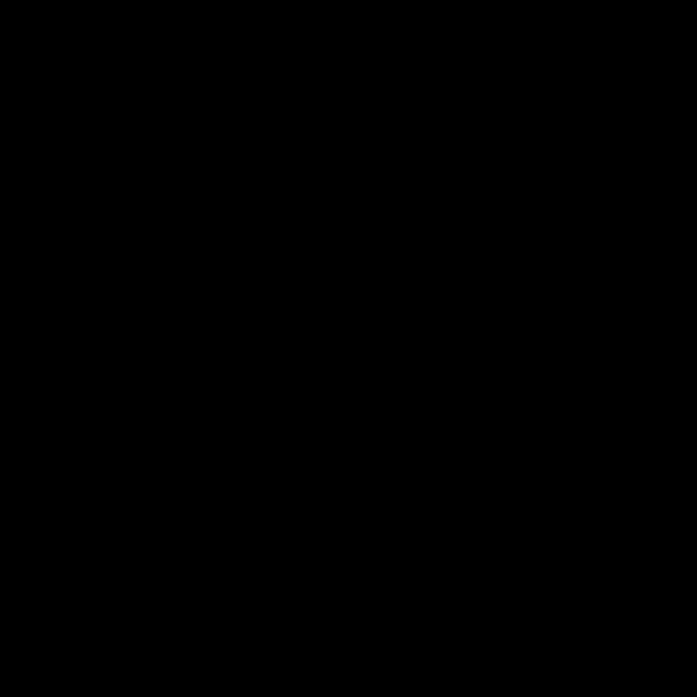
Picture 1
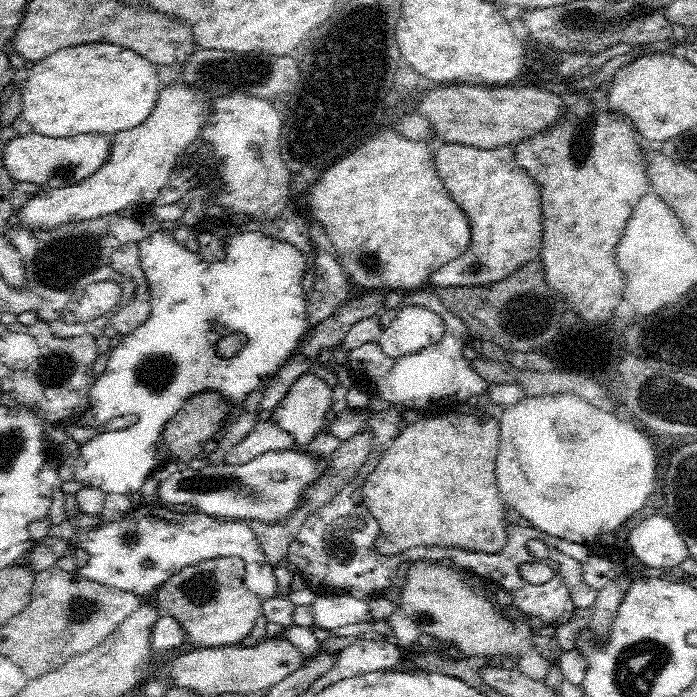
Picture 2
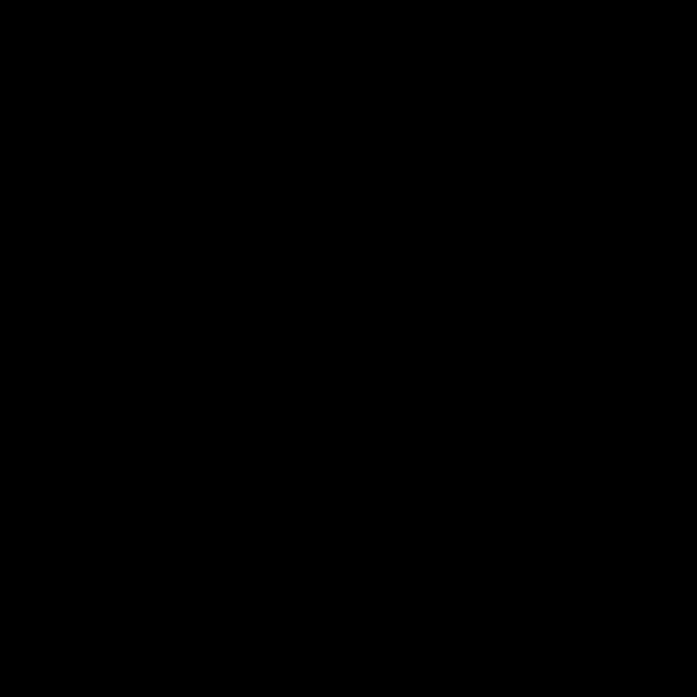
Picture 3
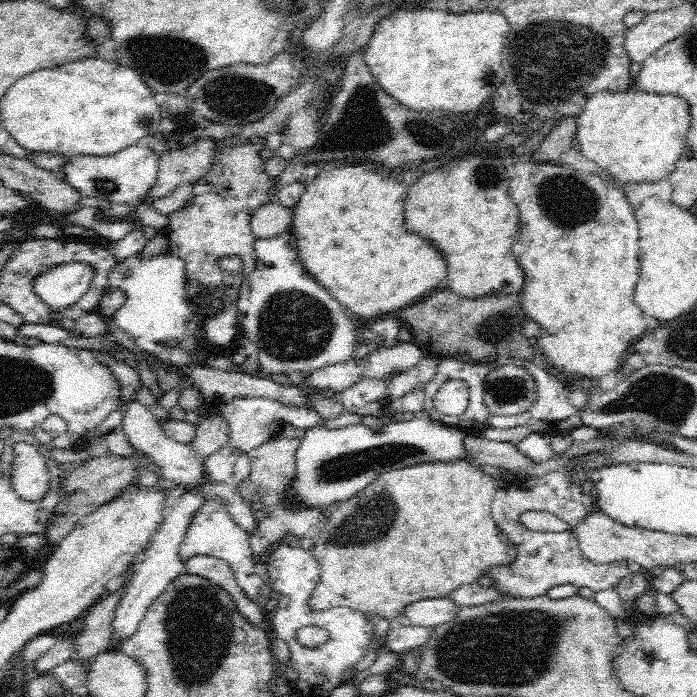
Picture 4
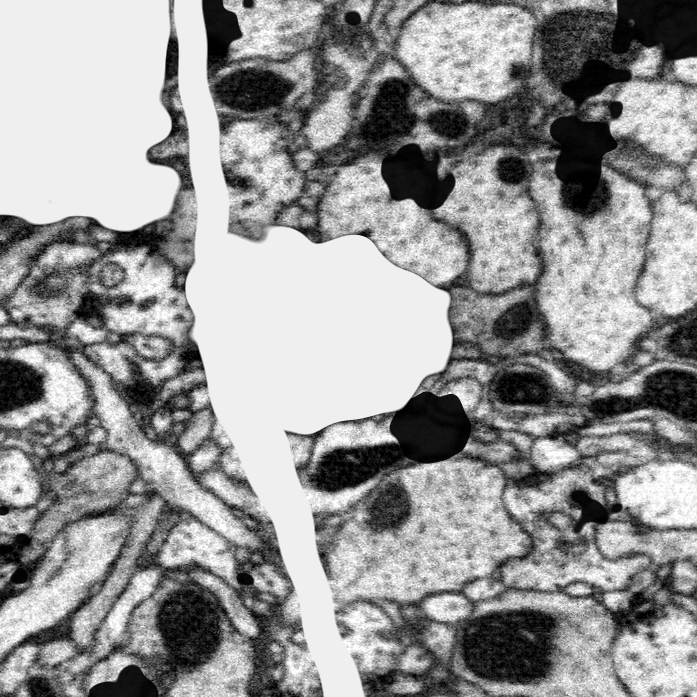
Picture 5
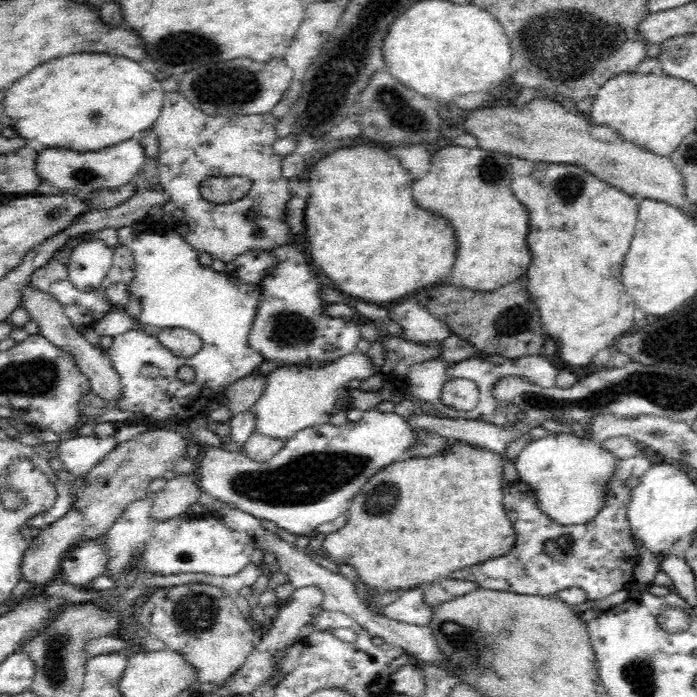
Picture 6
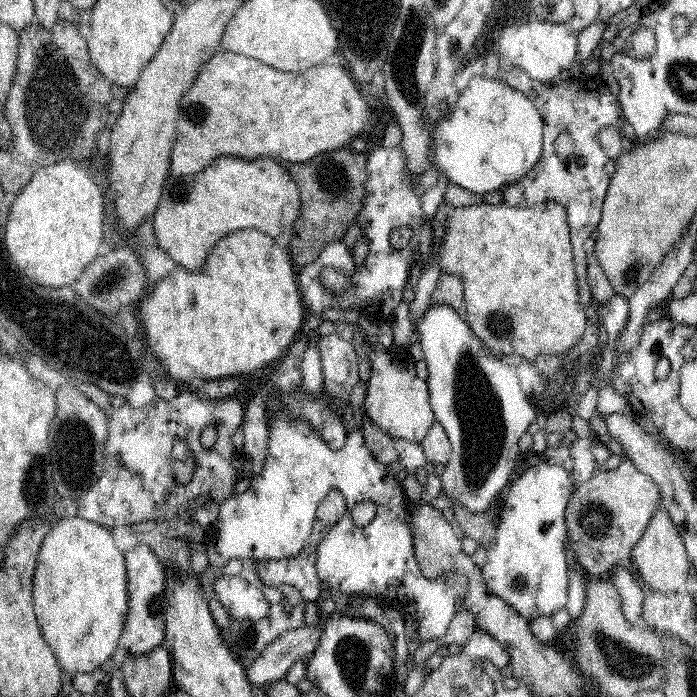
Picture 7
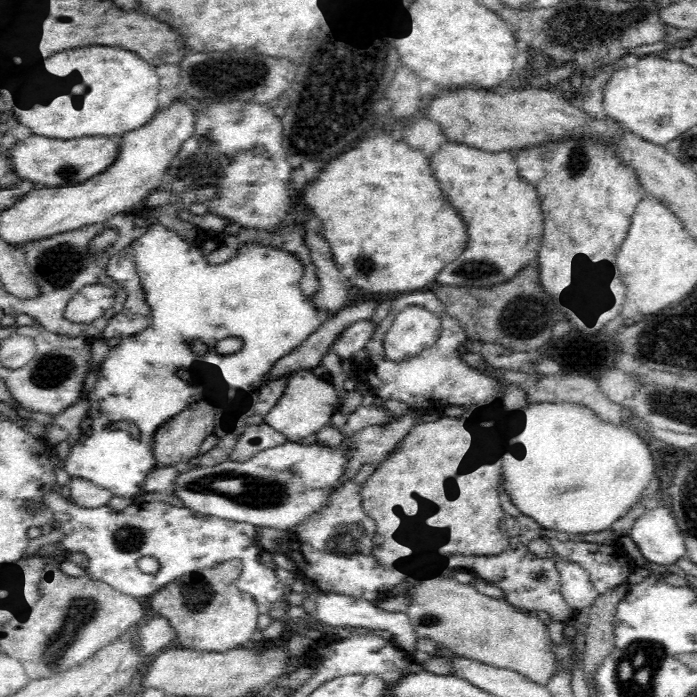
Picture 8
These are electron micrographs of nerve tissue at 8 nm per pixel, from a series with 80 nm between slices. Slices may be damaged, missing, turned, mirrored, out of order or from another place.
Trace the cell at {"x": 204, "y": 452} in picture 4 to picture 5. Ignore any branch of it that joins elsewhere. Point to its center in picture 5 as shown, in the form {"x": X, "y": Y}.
{"x": 199, "y": 427}

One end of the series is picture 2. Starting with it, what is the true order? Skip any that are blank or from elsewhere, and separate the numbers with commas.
2, 8, 7, 6, 5, 4

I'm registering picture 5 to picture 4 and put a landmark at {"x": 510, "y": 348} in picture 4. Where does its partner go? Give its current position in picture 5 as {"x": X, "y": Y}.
{"x": 520, "y": 346}

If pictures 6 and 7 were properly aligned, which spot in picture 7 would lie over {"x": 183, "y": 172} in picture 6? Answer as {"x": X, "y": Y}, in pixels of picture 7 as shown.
{"x": 161, "y": 501}

